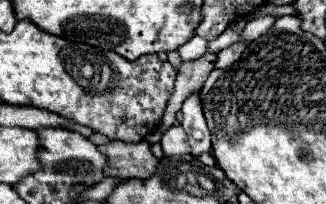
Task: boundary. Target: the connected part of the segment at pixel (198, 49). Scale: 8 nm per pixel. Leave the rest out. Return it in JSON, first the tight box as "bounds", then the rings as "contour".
{"bounds":[183,36,209,60],"contour":[[[193,36],[193,46],[189,44],[189,58],[187,58],[187,54],[183,54],[183,58],[185,60],[201,58],[205,54],[205,50],[207,50],[207,44],[209,44],[209,40],[201,40],[201,36]]]}

